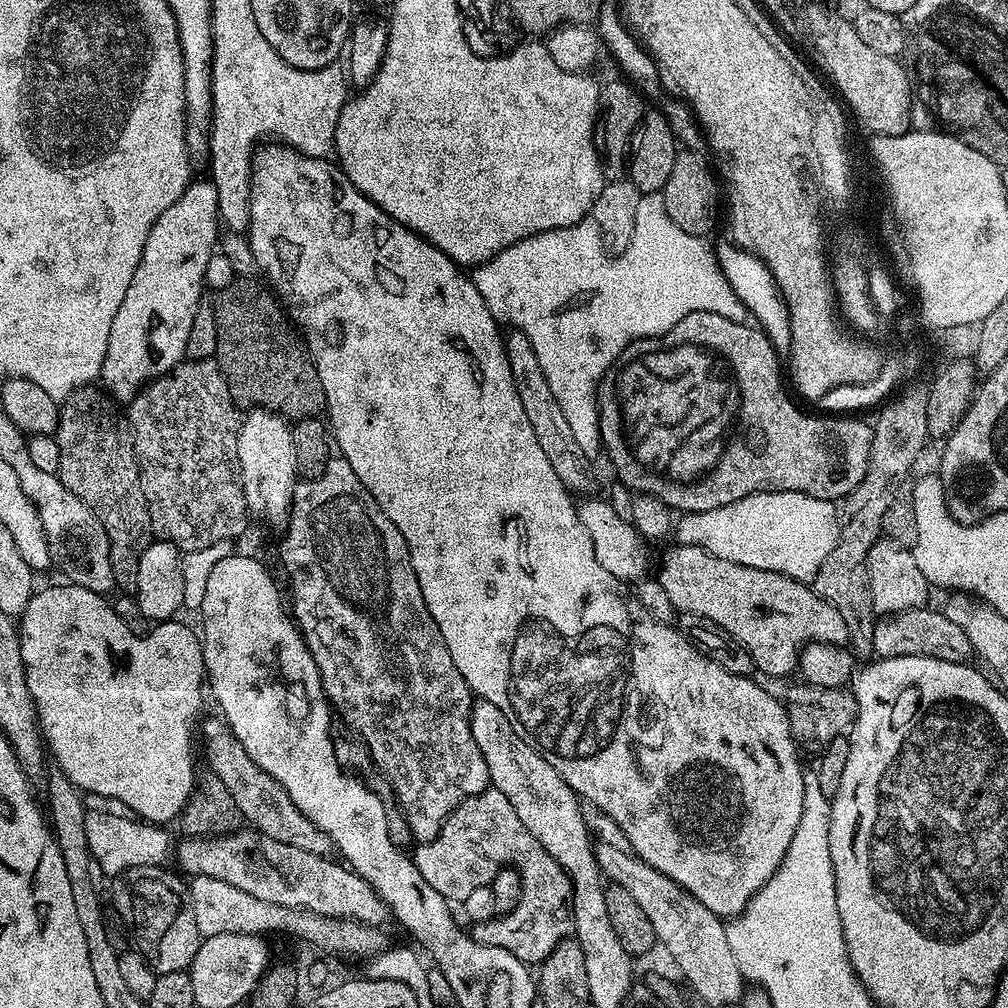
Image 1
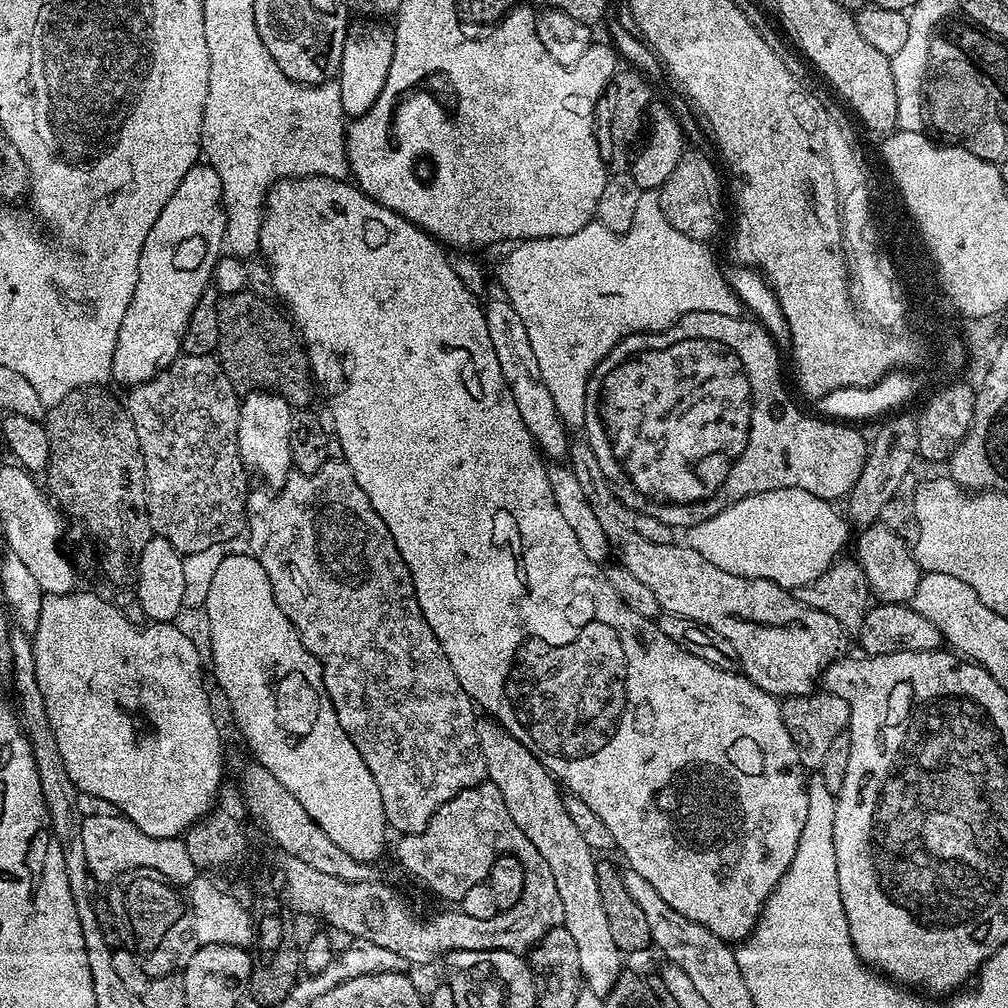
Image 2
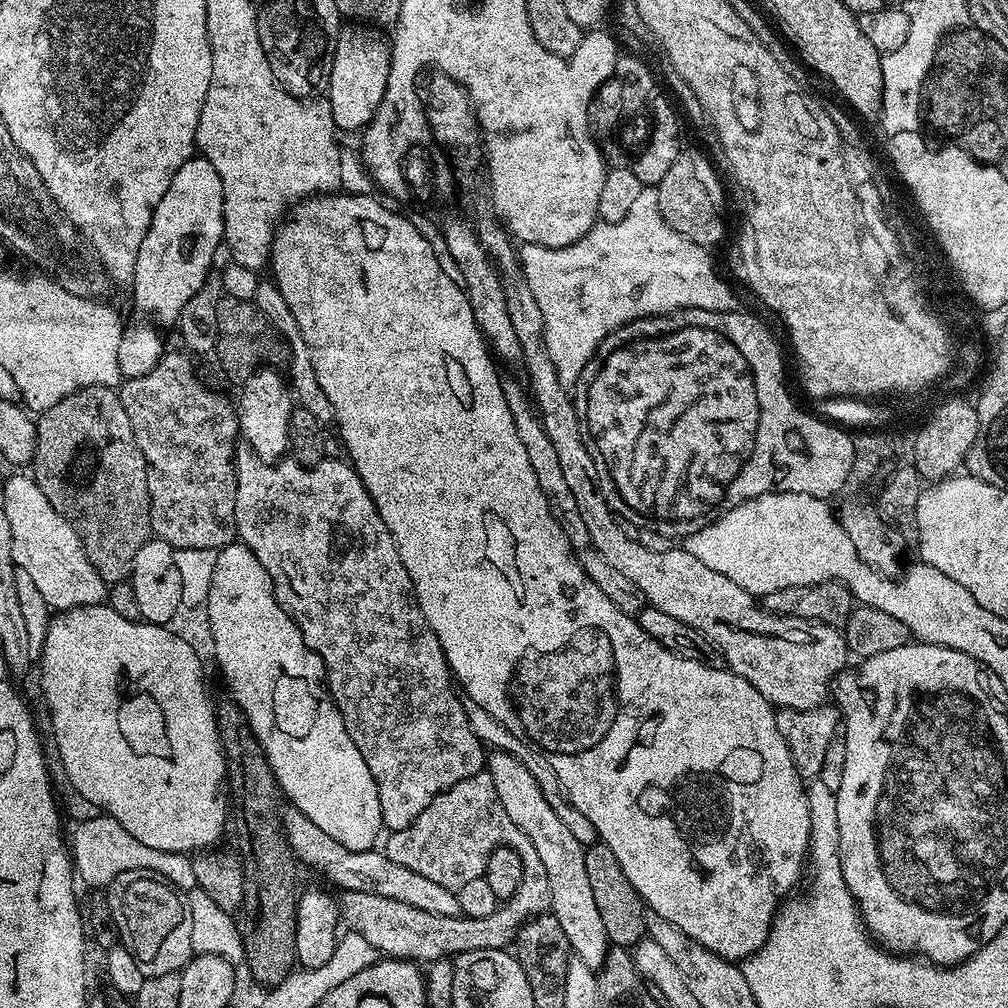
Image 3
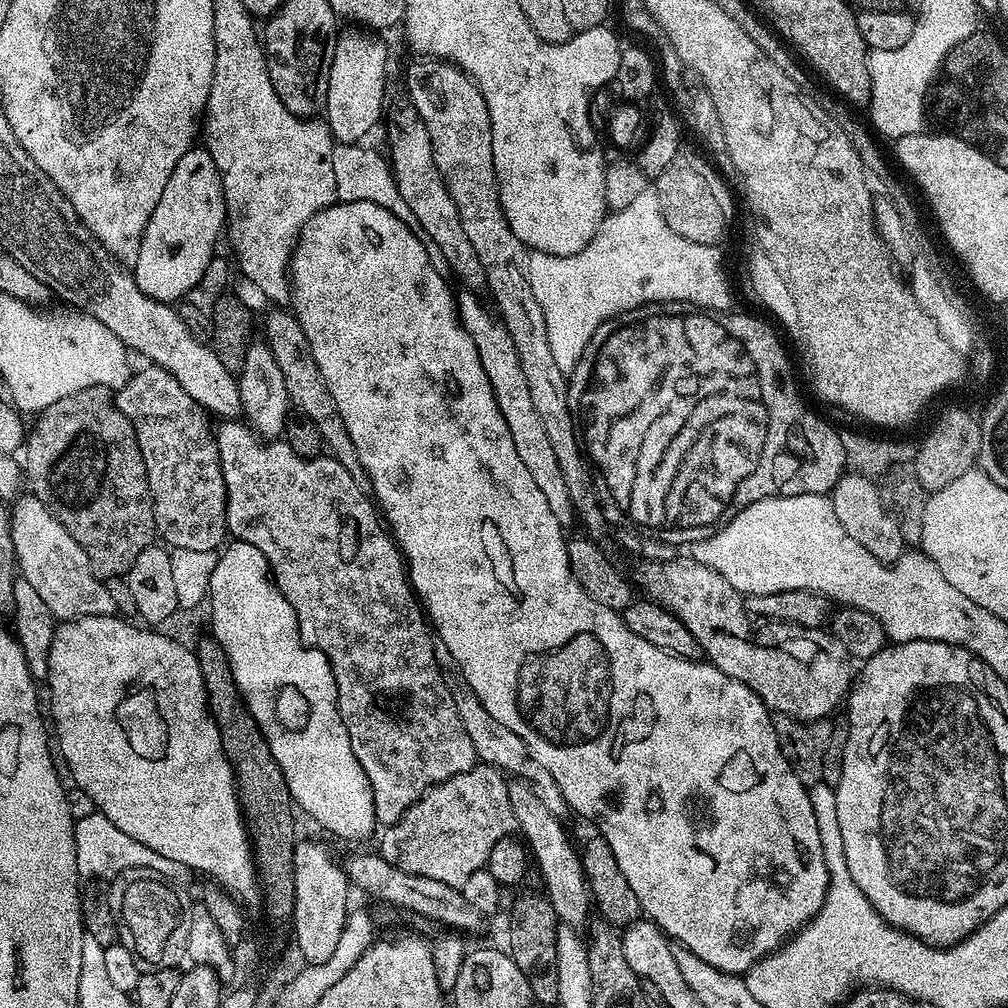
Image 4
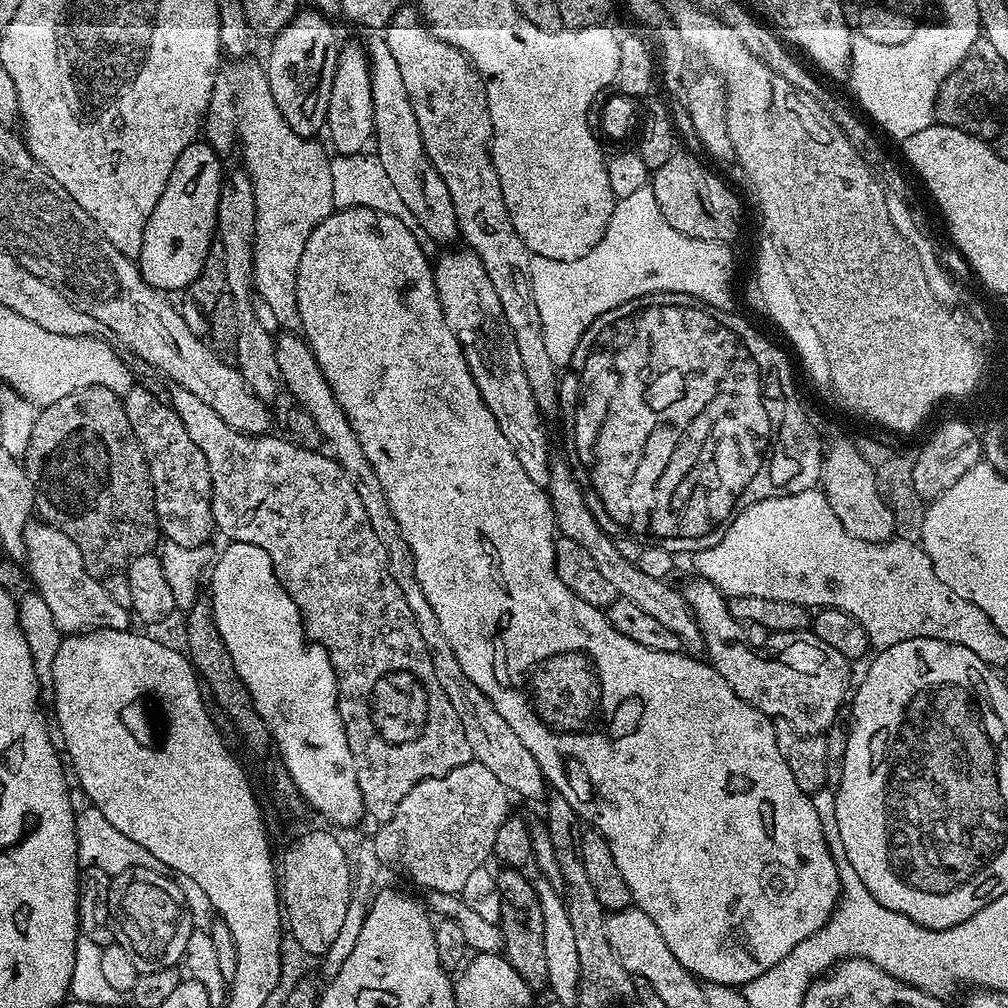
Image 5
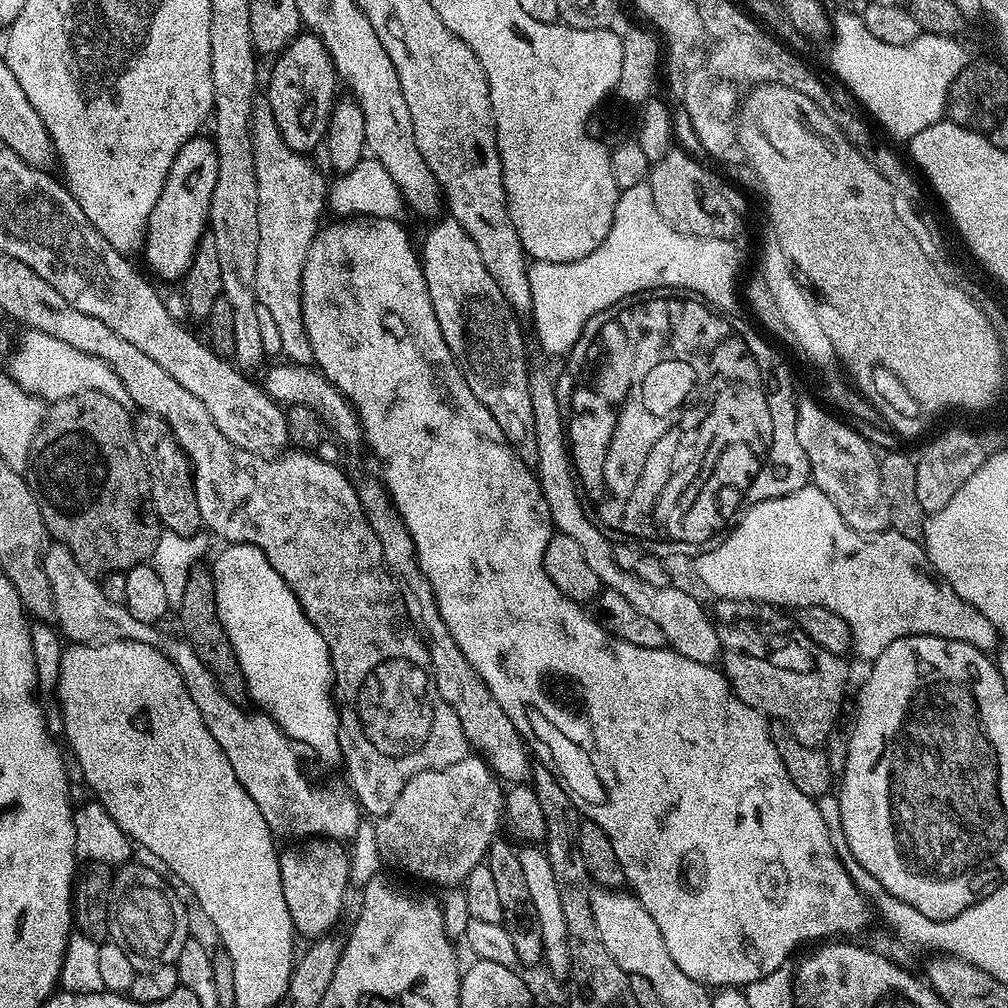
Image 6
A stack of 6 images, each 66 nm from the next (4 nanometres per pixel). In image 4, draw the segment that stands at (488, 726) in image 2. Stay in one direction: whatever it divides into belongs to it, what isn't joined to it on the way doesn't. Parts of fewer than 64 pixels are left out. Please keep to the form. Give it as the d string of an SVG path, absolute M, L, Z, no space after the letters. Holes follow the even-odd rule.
M509 783L508 797L519 835L534 861L535 871L537 868L541 878L544 879L545 889L543 888L543 891L546 893L548 901L554 906L557 921L560 924L580 926L581 923L583 925L590 916L590 893L588 882L584 879L584 871L580 865L580 855L575 846L573 848L572 842L564 830L565 825L558 818L554 818L554 814L550 814L550 810L546 810L546 805L522 783Z

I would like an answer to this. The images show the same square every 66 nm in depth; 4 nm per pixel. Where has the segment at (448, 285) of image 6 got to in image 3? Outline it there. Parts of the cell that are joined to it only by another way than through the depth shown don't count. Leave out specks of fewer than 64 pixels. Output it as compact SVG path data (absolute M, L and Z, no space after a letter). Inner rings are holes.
M510 378L504 380L506 404L510 406L510 414L514 414L514 426L518 426L518 438L521 439L522 446L526 446L526 455L530 458L530 466L534 466L534 474L538 477L538 486L542 486L542 494L546 494L548 505L555 512L556 521L562 526L566 538L572 543L573 549L587 549L590 543L586 522L582 522L582 514L578 514L578 502L574 502L574 494L570 494L570 486L566 486L562 465L558 463L558 453L554 451L554 445L550 443L550 438L546 438L546 430L530 401L529 393L525 391L522 384L521 388L516 380L510 380Z

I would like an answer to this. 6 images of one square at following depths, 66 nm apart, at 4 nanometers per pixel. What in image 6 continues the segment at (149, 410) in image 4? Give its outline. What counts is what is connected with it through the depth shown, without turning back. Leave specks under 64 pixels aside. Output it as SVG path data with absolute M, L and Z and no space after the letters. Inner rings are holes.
M141 411L139 415L134 420L136 441L138 450L142 450L142 458L146 462L156 516L169 533L178 536L199 533L202 525L198 510L198 498L194 494L192 485L192 466L188 462L188 455L180 449L180 443L168 429L167 422L158 418L153 412Z

